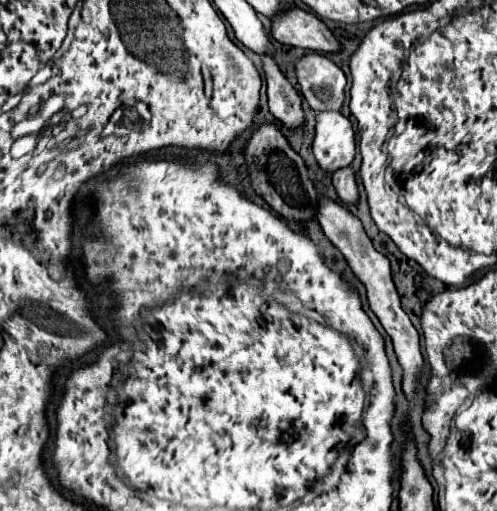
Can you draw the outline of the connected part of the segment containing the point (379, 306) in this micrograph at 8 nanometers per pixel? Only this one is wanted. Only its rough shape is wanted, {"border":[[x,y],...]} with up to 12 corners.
{"border":[[320,196],[318,222],[364,284],[414,400],[420,340],[362,222]]}

